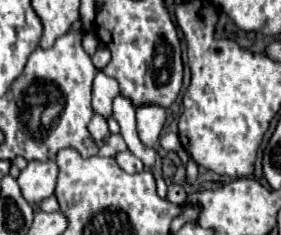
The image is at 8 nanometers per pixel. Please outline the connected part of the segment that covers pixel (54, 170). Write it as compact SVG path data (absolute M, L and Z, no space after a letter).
M32 160L32 162L28 162L28 166L18 176L22 196L32 206L54 194L56 180L58 180L58 166L52 160L48 160L48 162Z

